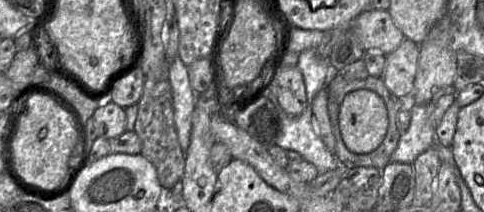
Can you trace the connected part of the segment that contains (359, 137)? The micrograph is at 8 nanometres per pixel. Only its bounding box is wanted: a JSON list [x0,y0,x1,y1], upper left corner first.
[339,90,388,154]

